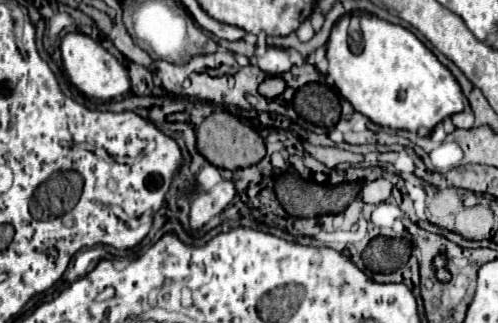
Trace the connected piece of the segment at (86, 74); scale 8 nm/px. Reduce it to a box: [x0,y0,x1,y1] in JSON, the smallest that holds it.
[61,34,131,100]

